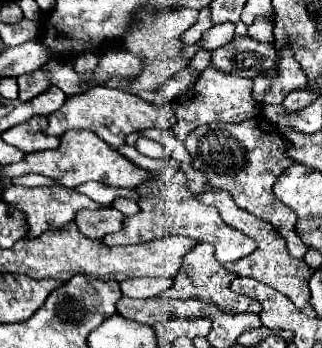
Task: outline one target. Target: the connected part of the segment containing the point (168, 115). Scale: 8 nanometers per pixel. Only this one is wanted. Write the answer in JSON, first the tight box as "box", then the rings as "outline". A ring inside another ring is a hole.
{"box":[46,86,176,156],"outline":[[[96,86],[84,94],[70,96],[58,112],[48,116],[46,132],[48,132],[48,136],[62,136],[66,130],[84,128],[84,130],[92,130],[94,134],[98,134],[112,148],[120,148],[120,146],[124,146],[126,134],[144,130],[142,136],[160,142],[172,156],[172,132],[164,132],[164,130],[172,130],[174,124],[176,124],[176,114],[174,114],[174,106],[170,102],[156,106],[156,104],[142,100],[136,94]],[[146,128],[152,128],[152,130],[146,130]],[[154,128],[160,128],[160,130],[154,130]]]}

